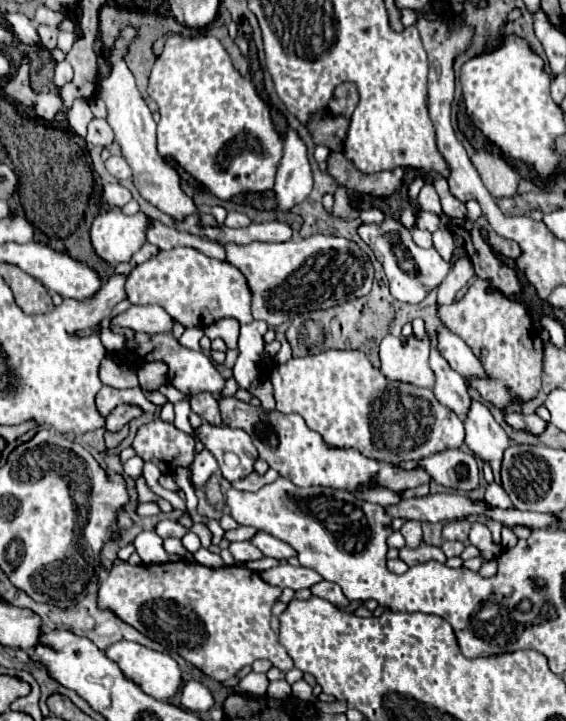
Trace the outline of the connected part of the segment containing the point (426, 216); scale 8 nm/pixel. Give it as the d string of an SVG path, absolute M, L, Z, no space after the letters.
M418 212L416 226L422 228L422 230L428 230L428 232L436 232L438 226L440 226L440 216L430 214L430 212Z

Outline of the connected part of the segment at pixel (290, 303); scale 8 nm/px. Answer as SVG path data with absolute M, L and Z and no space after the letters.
M314 234L310 238L294 238L282 244L266 244L266 242L250 242L244 246L226 244L226 242L218 242L218 244L222 244L222 248L226 250L224 262L236 266L246 276L248 288L252 292L252 316L256 320L264 320L272 328L280 326L282 322L292 320L298 314L332 308L352 298L366 296L372 288L374 268L368 254L362 252L356 242L346 240L346 238Z

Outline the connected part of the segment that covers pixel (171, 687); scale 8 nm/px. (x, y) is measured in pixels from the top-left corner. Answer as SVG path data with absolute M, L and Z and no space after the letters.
M116 642L106 650L106 656L112 658L122 668L122 672L130 680L134 680L146 694L150 694L150 696L154 696L158 700L170 700L178 692L178 688L182 684L180 666L168 653L156 652L156 650L146 648L146 646L138 644L138 642Z

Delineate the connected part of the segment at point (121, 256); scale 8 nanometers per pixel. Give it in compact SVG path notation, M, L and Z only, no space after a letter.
M110 210L92 222L90 238L96 254L108 264L130 262L134 252L146 244L146 228L150 228L150 216L138 212L134 216L122 214L122 210Z

